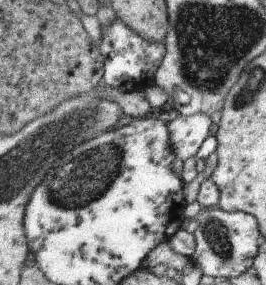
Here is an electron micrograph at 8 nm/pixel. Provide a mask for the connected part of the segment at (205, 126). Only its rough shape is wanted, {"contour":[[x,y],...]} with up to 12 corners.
{"contour":[[202,112],[179,115],[168,123],[174,154],[197,158],[212,132]]}

